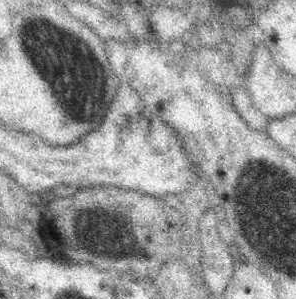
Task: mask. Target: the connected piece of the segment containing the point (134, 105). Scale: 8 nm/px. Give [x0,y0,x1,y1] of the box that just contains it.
[33,87,199,197]

